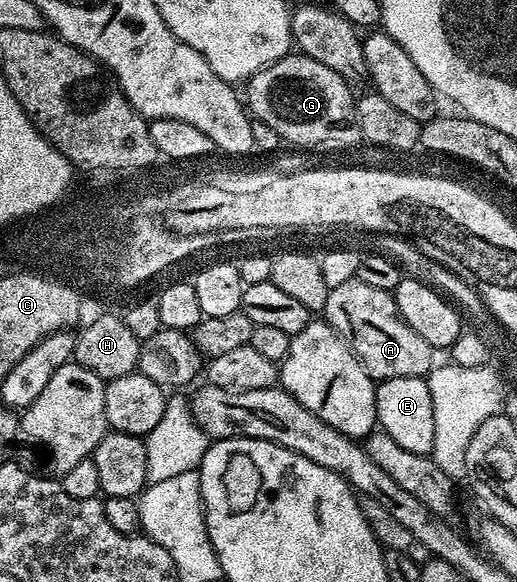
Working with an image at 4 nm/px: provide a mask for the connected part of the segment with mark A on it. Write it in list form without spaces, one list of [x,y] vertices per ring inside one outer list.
[[[357,279],[345,281],[329,290],[322,315],[337,335],[347,340],[373,381],[415,375],[424,377],[434,366],[433,347],[426,345],[426,341],[406,325],[398,313],[395,298],[389,292],[362,285]]]

